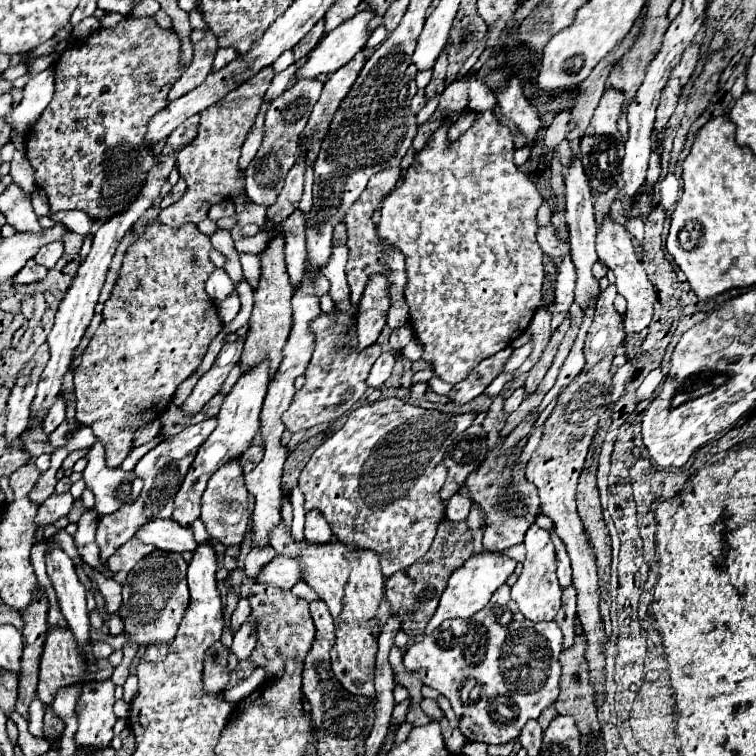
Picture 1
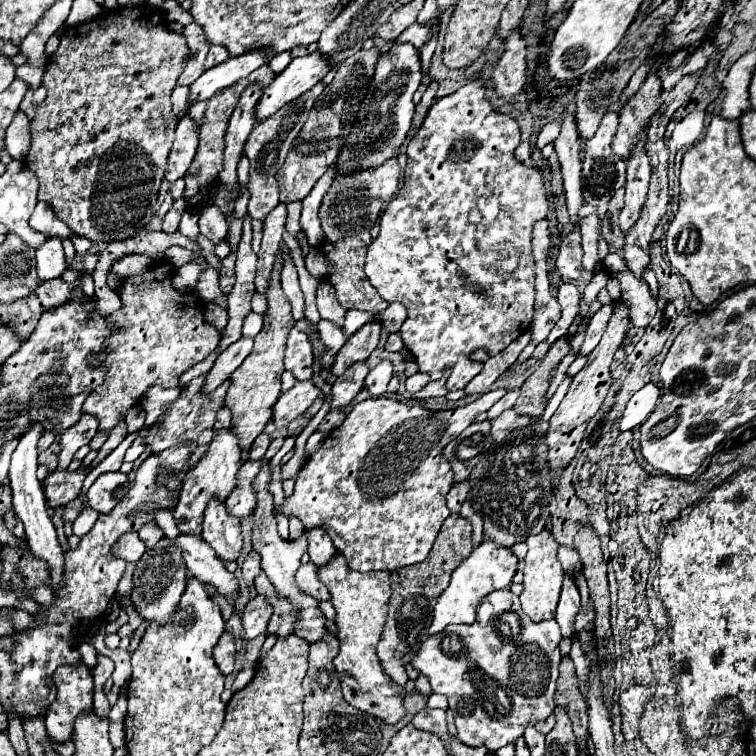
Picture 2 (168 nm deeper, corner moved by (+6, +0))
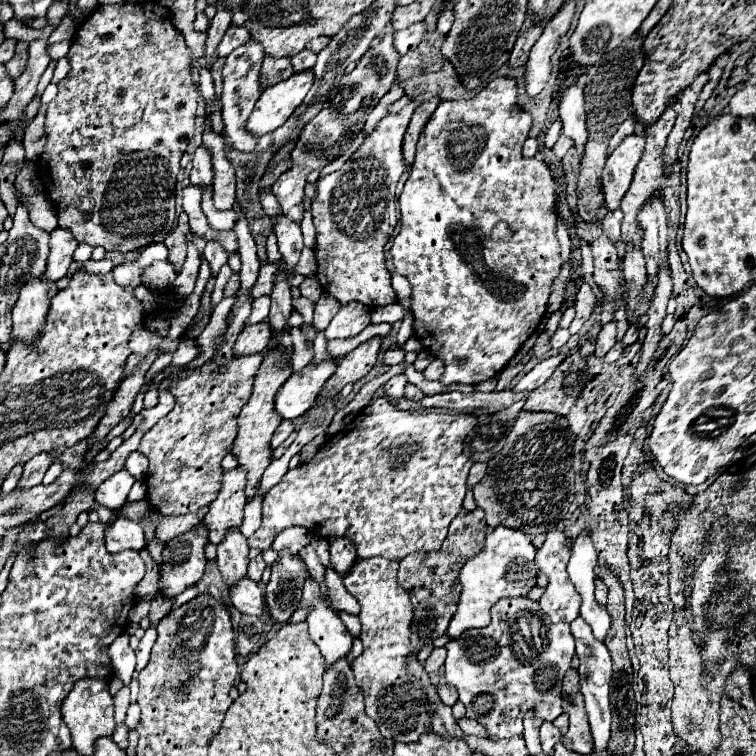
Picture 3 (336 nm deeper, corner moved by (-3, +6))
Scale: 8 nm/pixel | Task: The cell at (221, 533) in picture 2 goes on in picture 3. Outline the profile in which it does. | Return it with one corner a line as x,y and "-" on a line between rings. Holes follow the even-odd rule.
229,530
225,540
217,546
217,566
227,590
231,588
231,584
235,584
235,580
239,580
239,576
247,574
247,552
247,538
239,530

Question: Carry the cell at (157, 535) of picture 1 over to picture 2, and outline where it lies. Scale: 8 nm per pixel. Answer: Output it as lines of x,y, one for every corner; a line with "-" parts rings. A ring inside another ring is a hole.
178,534
176,538
166,538
166,542
174,542
182,550
182,558
192,576
196,576
204,584
214,584
220,594
226,598
238,596
238,580
232,572
224,568
224,562
214,554
214,550
204,542
204,538
194,534

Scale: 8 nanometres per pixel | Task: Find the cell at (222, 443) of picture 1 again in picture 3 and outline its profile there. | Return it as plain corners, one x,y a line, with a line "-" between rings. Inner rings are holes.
239,466
223,474
221,492
217,500
209,504
211,510
203,520
203,524
209,528
211,544
217,546
227,534
227,528
241,528
245,502
245,470

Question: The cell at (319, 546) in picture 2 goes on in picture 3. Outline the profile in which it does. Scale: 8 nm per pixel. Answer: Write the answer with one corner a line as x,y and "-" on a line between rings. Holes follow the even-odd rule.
337,538
331,544
331,566
335,568
335,572
339,572
343,576
343,572
347,572
347,568
351,568
351,564
355,564
355,560
357,560
357,552
355,552
355,544
351,544
351,540

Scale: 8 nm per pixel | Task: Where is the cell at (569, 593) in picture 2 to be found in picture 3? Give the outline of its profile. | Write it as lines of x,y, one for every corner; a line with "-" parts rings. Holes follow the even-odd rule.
579,616
571,622
571,634
577,642
577,656
579,656
579,678
581,678
581,694
585,696
585,708
589,714
591,734
595,740
595,750
601,752
607,748
609,742
609,726
611,726
611,704
609,704
609,690
611,690
611,656
603,642
595,640
589,624

